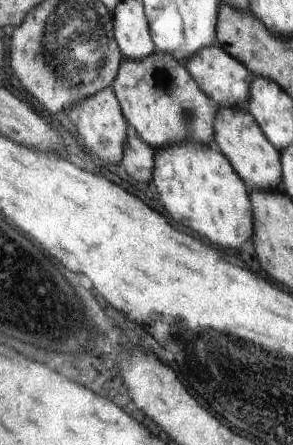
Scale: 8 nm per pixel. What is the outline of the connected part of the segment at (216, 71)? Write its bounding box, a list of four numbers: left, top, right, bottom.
[185,43,253,111]

